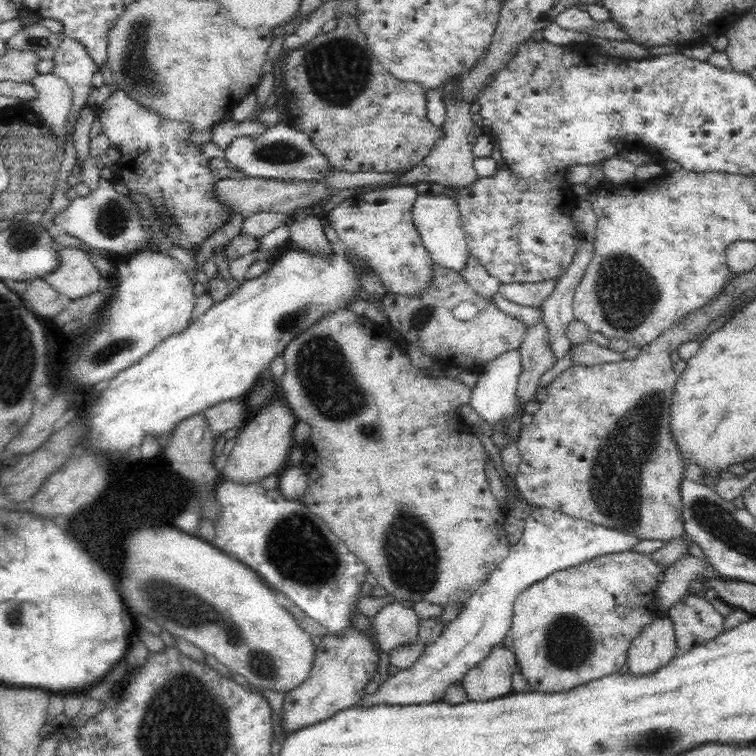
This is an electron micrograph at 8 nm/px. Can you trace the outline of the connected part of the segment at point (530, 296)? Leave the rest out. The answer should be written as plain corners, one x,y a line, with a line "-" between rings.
548,279
537,283
501,284
499,292
504,298
514,302
514,304
539,308
544,300
554,292
556,281
557,279

